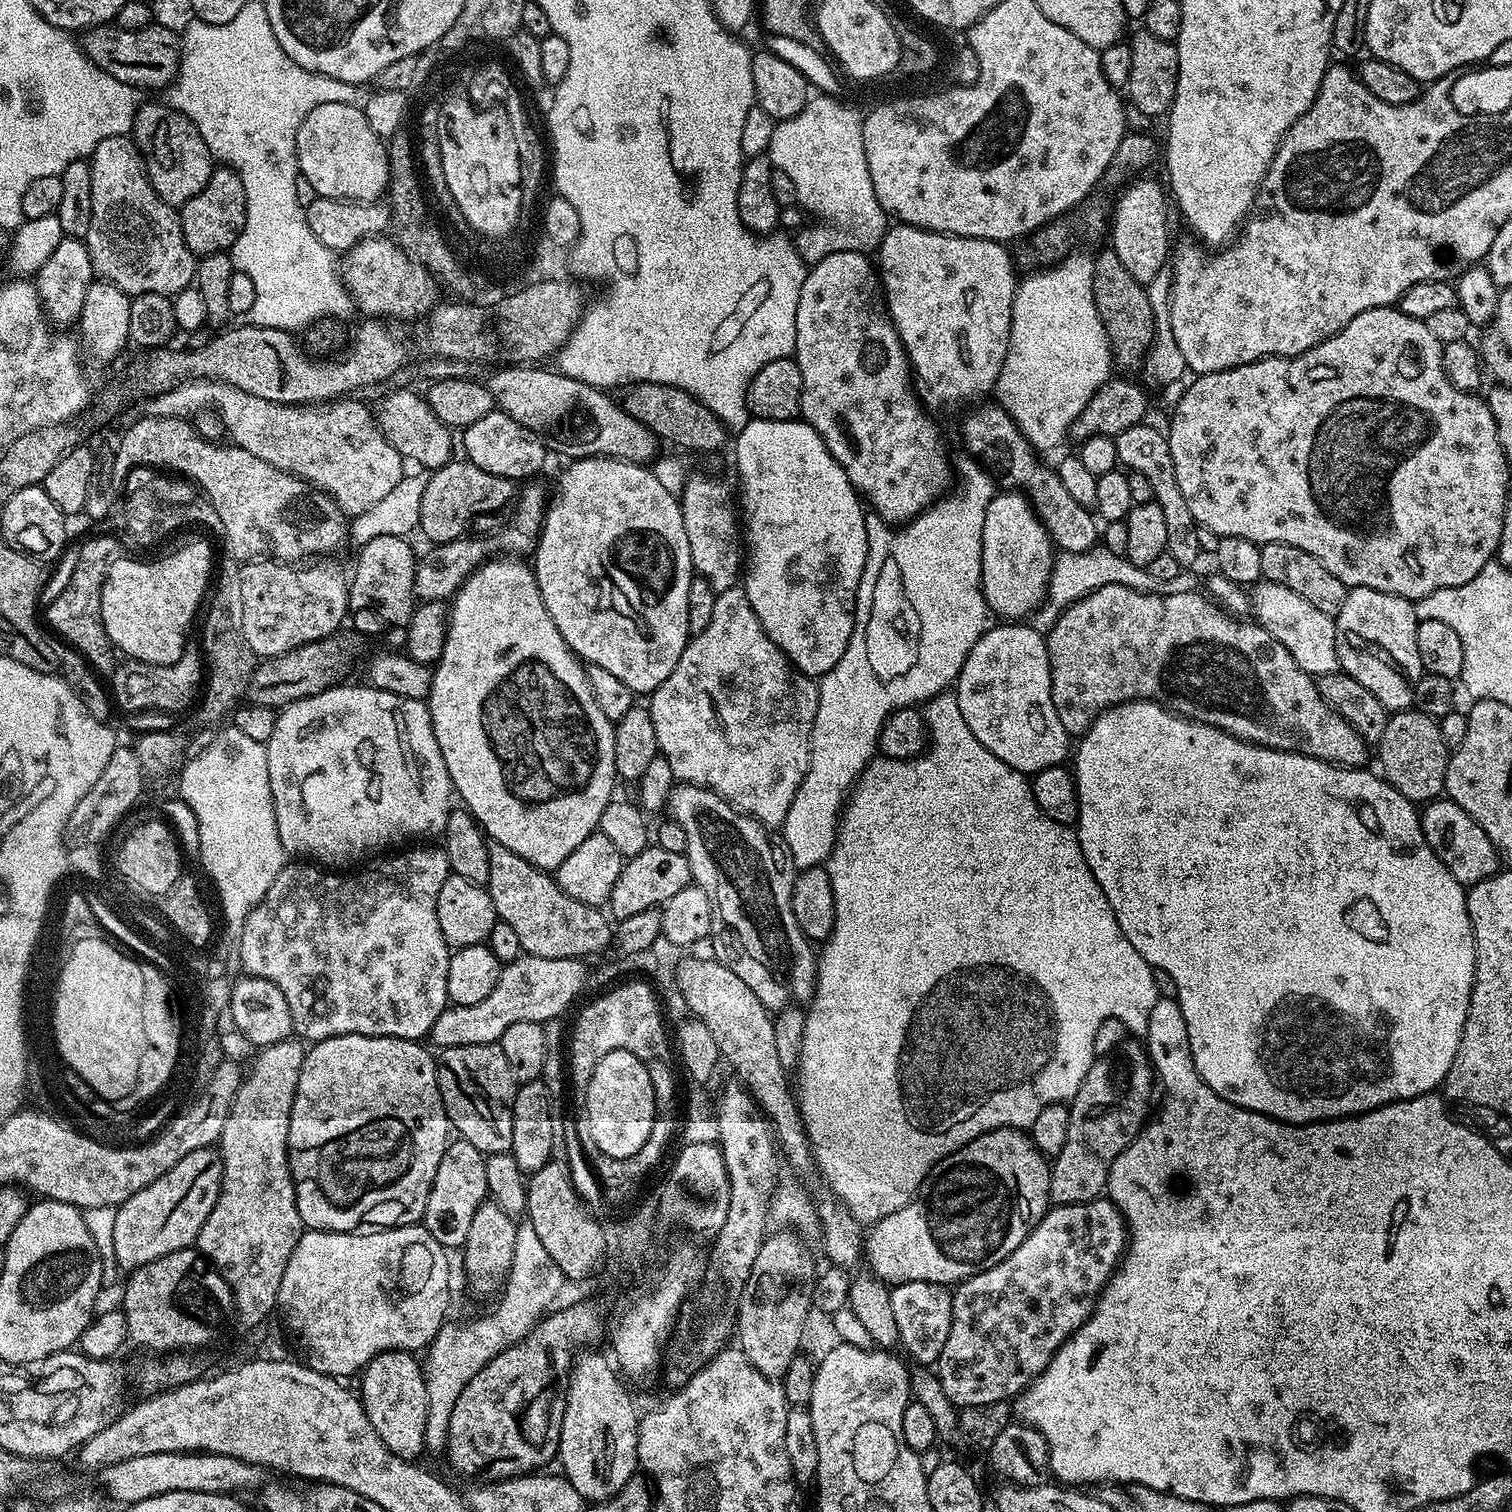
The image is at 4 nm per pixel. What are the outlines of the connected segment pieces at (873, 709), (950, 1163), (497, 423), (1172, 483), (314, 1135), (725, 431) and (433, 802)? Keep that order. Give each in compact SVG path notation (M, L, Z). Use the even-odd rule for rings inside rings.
M967 459L961 462L960 468L958 464L960 489L941 496L920 515L899 525L899 531L881 516L865 517L868 553L856 591L856 621L846 654L838 658L826 675L819 677L818 714L814 718L810 762L782 825L784 847L797 869L819 868L832 853L845 803L864 768L877 755L880 731L889 716L947 693L960 677L970 650L986 631L990 613L982 590L982 522L994 487L991 474L984 469L987 467L979 459Z
M995 1128L989 1132L983 1132L978 1138L971 1140L969 1144L962 1145L957 1152L951 1152L946 1158L937 1159L931 1174L924 1179L924 1184L919 1191L919 1198L913 1198L906 1206L894 1210L894 1214L886 1214L867 1229L864 1236L863 1259L872 1275L889 1286L905 1284L906 1282L930 1282L931 1284L955 1286L961 1280L970 1278L981 1270L990 1270L990 1266L998 1266L998 1262L1002 1262L1002 1258L1014 1254L1014 1250L1018 1250L1018 1246L1022 1246L1022 1242L1026 1242L1026 1238L1032 1233L1034 1226L1038 1226L1038 1222L1048 1213L1050 1207L1048 1191L1050 1190L1051 1177L1052 1170L1049 1157L1045 1156L1033 1144L1032 1137L1027 1131L1019 1128Z
M493 410L486 418L474 422L474 426L463 429L463 455L474 466L487 470L490 474L498 474L502 478L510 478L517 482L527 481L544 464L544 459L550 456L544 439L514 422L505 412ZM525 479L525 480L524 480ZM524 480L524 481L523 481Z
M1135 424L1130 426L1130 430L1122 430L1122 434L1115 436L1118 458L1128 472L1142 474L1150 482L1154 503L1160 507L1166 518L1166 550L1180 563L1181 569L1188 570L1202 556L1198 546L1198 525L1194 514L1190 514L1190 506L1186 506L1186 498L1182 498L1182 490L1178 490L1168 437L1161 429L1159 432L1158 429L1151 428L1150 424Z
M346 1034L315 1041L305 1051L302 1070L298 1074L298 1090L290 1114L290 1134L288 1135L288 1169L292 1172L298 1214L302 1218L305 1229L318 1232L356 1232L363 1220L368 1223L368 1226L375 1226L380 1230L423 1221L434 1174L438 1174L438 1162L442 1162L442 1154L450 1143L448 1115L436 1081L437 1061L423 1048L424 1046L423 1043L415 1040L399 1040L393 1036Z
M633 384L623 393L622 406L638 422L645 424L661 441L677 444L688 452L716 452L724 443L729 443L730 429L710 410L702 406L698 398L665 384Z
M333 686L325 692L319 692L313 696L307 696L301 700L296 700L292 704L286 704L279 709L276 721L274 722L274 734L270 734L267 742L268 749L268 773L270 774L270 790L272 791L272 801L274 802L274 818L278 826L278 838L282 842L285 853L294 855L296 858L311 858L317 865L323 866L328 870L344 870L347 864L356 864L364 855L367 854L368 848L388 848L391 844L400 844L404 840L404 836L436 836L439 837L443 833L446 822L448 821L448 813L454 807L454 789L452 787L452 779L446 770L446 762L442 758L442 750L438 750L438 738L434 738L434 730L432 729L432 719L428 713L428 705L424 700L415 700L414 698L402 698L398 694L390 694L386 690L378 690L371 686L363 686L364 688L340 688L344 686Z

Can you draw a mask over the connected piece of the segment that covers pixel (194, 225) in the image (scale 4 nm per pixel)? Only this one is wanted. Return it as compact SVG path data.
M213 167L210 182L190 202L179 205L182 238L198 258L215 252L228 252L246 226L246 186L233 168Z

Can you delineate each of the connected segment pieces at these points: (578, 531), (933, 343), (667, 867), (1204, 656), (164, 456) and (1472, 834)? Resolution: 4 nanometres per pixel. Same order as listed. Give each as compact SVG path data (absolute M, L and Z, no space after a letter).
M588 456L584 460L573 460L567 465L569 468L560 476L560 493L556 501L549 503L546 515L540 529L540 540L536 543L534 553L534 571L538 590L542 594L542 602L546 602L546 610L550 610L550 618L554 618L554 626L568 643L568 647L580 657L581 661L602 666L602 670L610 670L619 680L630 686L633 694L650 694L678 666L678 658L682 658L682 650L688 644L690 635L687 626L687 599L690 584L694 577L692 559L690 558L690 542L686 539L686 526L682 522L680 501L670 490L665 490L654 478L651 467L643 464L631 464L625 460L615 460L609 456Z
M893 223L884 233L884 240L878 249L878 275L888 305L888 314L892 318L892 325L900 336L904 352L908 356L909 365L914 373L914 387L925 409L940 408L943 404L964 404L967 400L979 401L996 387L996 380L1002 370L1003 360L1006 358L1011 332L1011 308L1015 298L1018 275L1012 265L1012 256L1007 252L1005 245L999 240L979 240L965 236L947 236L945 232L927 232L925 228L915 228L913 224Z
M649 846L642 854L631 857L618 874L614 890L610 894L607 907L617 921L630 918L630 914L642 914L642 910L660 908L678 890L686 890L693 883L690 862L685 854L674 854L671 850L662 850L659 846Z
M1102 586L1089 596L1083 596L1069 608L1055 617L1056 625L1046 632L1048 641L1048 661L1050 662L1050 678L1052 679L1052 697L1054 710L1058 710L1058 718L1062 718L1062 726L1068 731L1069 737L1079 738L1087 732L1088 727L1109 708L1118 704L1128 704L1131 700L1150 700L1154 704L1162 704L1169 712L1185 716L1188 720L1197 720L1200 724L1209 724L1218 730L1237 736L1250 744L1259 744L1261 748L1277 748L1280 752L1297 752L1303 756L1313 756L1315 760L1326 760L1329 764L1338 764L1346 768L1358 768L1367 765L1369 745L1356 733L1354 726L1346 722L1320 697L1316 680L1302 671L1294 658L1290 658L1290 650L1278 642L1261 624L1248 618L1237 618L1224 611L1215 600L1209 598L1203 591L1187 592L1186 594L1166 594L1159 596L1154 592L1136 592L1130 586Z
M151 414L145 416L130 425L125 430L120 445L115 445L116 457L112 467L114 482L118 486L123 485L131 468L169 468L172 472L181 472L182 475L197 480L201 490L205 492L201 493L208 503L214 506L218 518L222 518L224 527L222 539L228 547L229 554L233 556L233 561L247 562L257 558L275 558L281 562L300 562L305 558L320 558L325 554L332 554L343 540L349 539L350 524L346 514L327 492L313 488L299 476L278 470L278 466L270 466L270 462L250 454L250 450L207 440L203 434L199 431L196 433L188 425L191 423L187 419Z
M1437 798L1425 803L1420 812L1420 833L1459 884L1471 886L1501 871L1500 855L1490 838L1486 838L1486 830L1482 830L1482 826L1478 826L1478 822L1474 822L1474 818L1470 818L1470 814L1453 800Z

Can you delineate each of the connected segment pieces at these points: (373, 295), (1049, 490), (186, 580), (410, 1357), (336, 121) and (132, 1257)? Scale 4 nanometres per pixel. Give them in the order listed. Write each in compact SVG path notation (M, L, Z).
M384 234L368 236L343 253L344 286L352 297L353 305L357 309L361 308L365 317L419 321L427 317L438 303L436 279L415 258L408 255L395 239L388 237L387 240L386 237Z
M981 403L973 416L964 420L964 444L973 457L981 461L996 460L998 467L1004 471L1013 489L1019 490L1032 501L1041 522L1052 536L1052 543L1060 552L1085 552L1097 547L1102 532L1096 528L1097 517L1089 509L1079 505L1062 486L1062 479L1056 470L1047 468L1039 460L1038 452L1020 432L1012 416L999 403Z
M192 540L161 560L121 558L114 561L102 586L102 622L106 626L106 634L125 657L133 660L141 660L147 664L181 662L184 643L188 640L188 627L200 608L200 599L203 598L204 591L205 596L209 591L208 579L212 580L213 576L212 548L204 540Z
M379 1352L362 1369L364 1381L360 1384L358 1395L364 1406L370 1426L382 1438L388 1449L404 1460L415 1461L416 1455L424 1448L424 1439L429 1435L426 1430L428 1395L421 1361L410 1352Z
M326 102L322 106L314 106L314 110L310 110L300 123L296 135L296 162L299 175L314 186L317 197L376 202L385 195L388 187L385 141L370 130L363 107L355 103Z
M215 1147L194 1150L178 1162L162 1178L150 1182L150 1186L142 1186L138 1194L130 1194L126 1202L116 1208L114 1218L114 1258L117 1269L131 1274L136 1268L146 1266L166 1254L174 1254L183 1248L191 1248L196 1243L198 1234L210 1214L214 1210L214 1202L218 1202L220 1183L222 1182L222 1158Z

